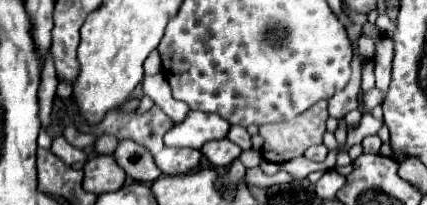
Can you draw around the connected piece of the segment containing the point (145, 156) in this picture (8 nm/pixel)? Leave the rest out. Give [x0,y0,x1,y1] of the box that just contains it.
[113,140,161,184]

